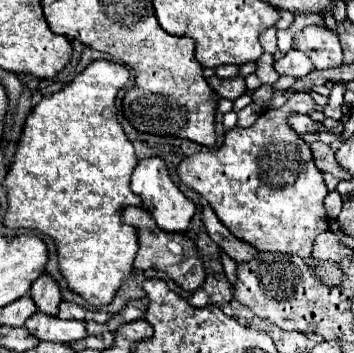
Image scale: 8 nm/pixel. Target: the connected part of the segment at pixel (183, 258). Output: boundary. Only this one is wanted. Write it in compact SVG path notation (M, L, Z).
M138 206L124 208L122 220L124 220L124 224L136 226L136 232L138 232L138 254L136 254L136 260L134 260L136 270L148 270L148 268L162 270L182 290L188 290L188 292L194 292L196 288L202 286L202 282L206 278L206 272L204 272L204 266L202 266L202 258L198 254L198 248L196 248L196 244L192 240L188 240L184 234L162 232L156 226L156 222L152 220L152 216L146 210L138 208Z

